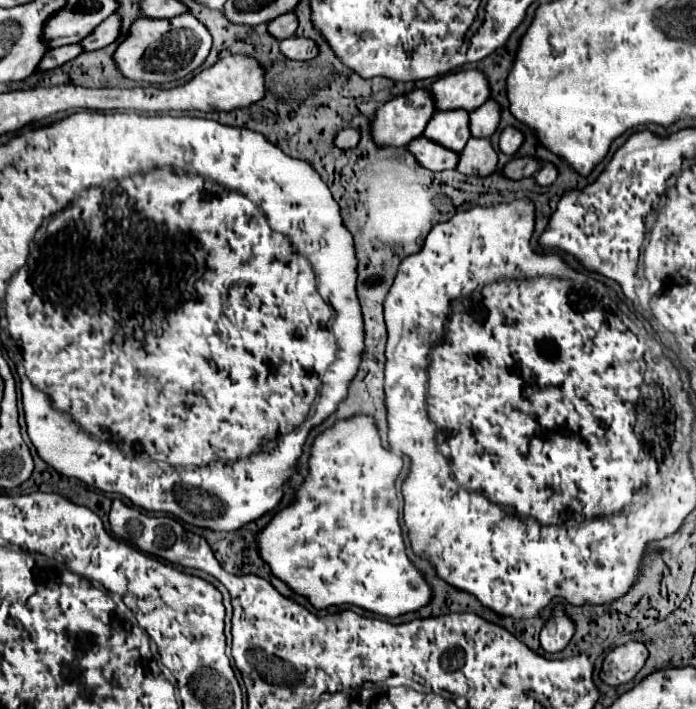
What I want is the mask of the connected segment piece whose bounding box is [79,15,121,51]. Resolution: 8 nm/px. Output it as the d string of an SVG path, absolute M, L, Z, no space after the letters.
M111 15L111 17L107 17L107 21L99 23L95 27L95 31L91 35L87 35L79 45L83 45L83 51L101 49L101 47L113 43L119 37L119 31L121 31L121 19L117 15Z

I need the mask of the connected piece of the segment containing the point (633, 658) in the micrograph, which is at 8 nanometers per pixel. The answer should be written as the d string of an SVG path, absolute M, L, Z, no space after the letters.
M629 641L615 647L603 661L599 679L607 685L629 683L647 661L647 649L641 641Z

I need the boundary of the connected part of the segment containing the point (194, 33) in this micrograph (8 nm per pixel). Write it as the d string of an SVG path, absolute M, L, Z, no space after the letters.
M183 13L173 19L149 19L139 17L131 25L129 33L115 49L115 67L123 77L131 81L145 81L153 85L171 83L193 73L209 55L211 35L205 25L201 25L193 15Z

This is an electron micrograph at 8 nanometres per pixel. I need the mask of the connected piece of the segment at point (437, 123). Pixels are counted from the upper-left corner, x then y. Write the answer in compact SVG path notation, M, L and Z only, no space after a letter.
M463 109L437 111L435 117L431 117L431 121L427 123L427 129L423 131L423 135L427 139L459 153L459 149L463 149L471 137L469 113Z

